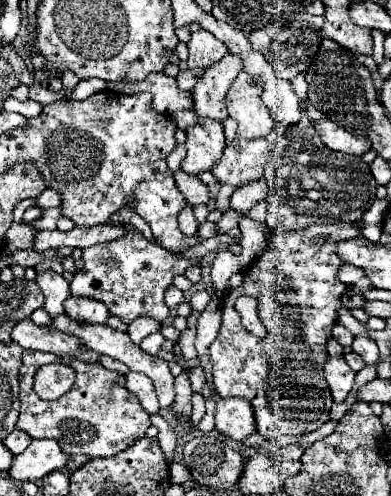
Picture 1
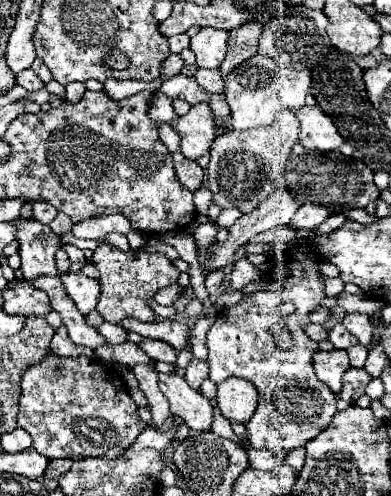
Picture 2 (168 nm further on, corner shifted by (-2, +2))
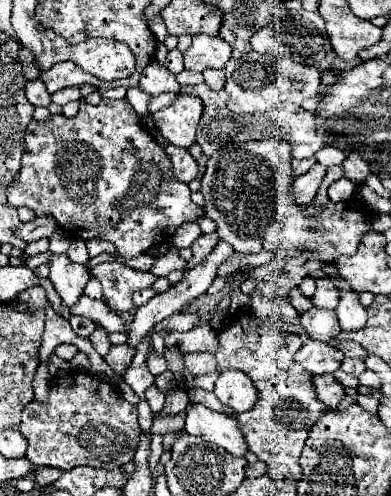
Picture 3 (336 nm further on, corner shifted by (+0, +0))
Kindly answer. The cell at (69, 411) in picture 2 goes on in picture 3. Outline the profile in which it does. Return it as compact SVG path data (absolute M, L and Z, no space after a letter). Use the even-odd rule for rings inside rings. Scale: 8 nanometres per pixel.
M77 370L65 372L61 378L55 378L49 388L49 402L41 404L33 400L23 412L19 430L29 442L27 460L33 466L51 466L63 472L75 466L93 466L93 468L113 470L131 462L141 436L141 428L137 422L137 406L125 402L119 396L119 392L113 388L115 386L99 380L97 376L91 376L87 372L77 372Z

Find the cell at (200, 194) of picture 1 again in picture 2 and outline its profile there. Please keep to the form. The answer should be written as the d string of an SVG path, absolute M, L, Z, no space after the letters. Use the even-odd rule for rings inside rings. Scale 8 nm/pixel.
M177 152L173 156L173 162L175 162L175 174L179 178L179 182L189 190L189 192L195 192L203 186L203 170L199 168L197 162L191 162L187 160L181 152Z

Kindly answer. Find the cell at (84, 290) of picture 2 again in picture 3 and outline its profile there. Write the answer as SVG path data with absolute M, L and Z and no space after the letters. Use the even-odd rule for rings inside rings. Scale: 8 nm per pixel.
M53 254L49 258L49 280L63 298L67 306L73 306L77 298L83 296L85 284L89 280L89 270L83 264L75 264L67 254Z

